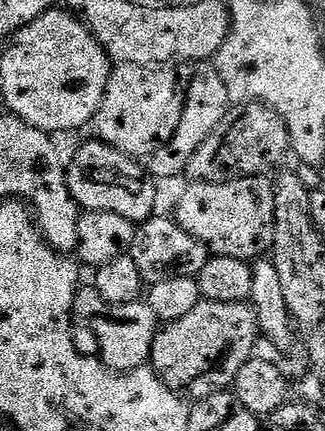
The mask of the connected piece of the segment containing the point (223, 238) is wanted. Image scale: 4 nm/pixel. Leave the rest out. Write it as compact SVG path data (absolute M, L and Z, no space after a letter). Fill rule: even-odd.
M262 177L237 179L227 183L191 182L189 184L190 199L183 199L180 194L177 196L176 221L181 226L186 223L186 211L194 207L194 211L190 211L190 215L194 215L194 227L190 227L187 233L197 239L205 240L214 255L236 257L247 261L261 260L271 250L274 241L274 192L268 189L268 183L266 187L266 182L267 180Z

